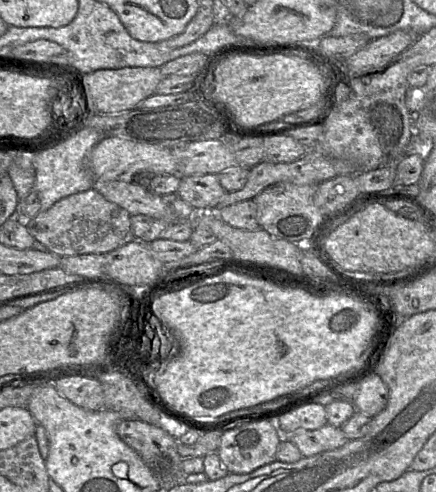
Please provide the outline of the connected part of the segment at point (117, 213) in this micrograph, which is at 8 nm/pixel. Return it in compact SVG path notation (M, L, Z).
M94 188L60 199L47 211L38 213L34 218L26 220L26 227L35 240L41 242L50 252L60 257L106 254L135 239L131 229L129 212L105 199Z

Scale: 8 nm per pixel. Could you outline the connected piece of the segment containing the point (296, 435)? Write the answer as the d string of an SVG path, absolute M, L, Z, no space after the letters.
M328 423L317 430L297 429L291 434L283 435L298 447L303 457L334 450L349 441L341 427Z

